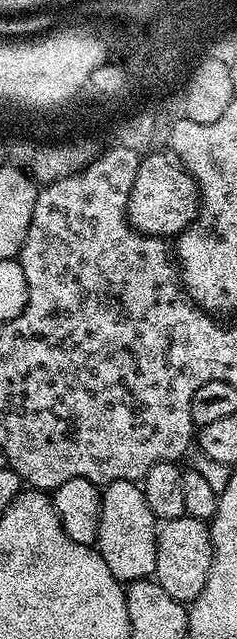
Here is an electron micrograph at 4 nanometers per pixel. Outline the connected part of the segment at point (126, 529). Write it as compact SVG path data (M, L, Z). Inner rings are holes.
M113 481L102 488L101 525L97 550L109 565L109 573L121 584L136 583L155 574L157 565L157 520L149 501L145 501L142 486L136 481Z

